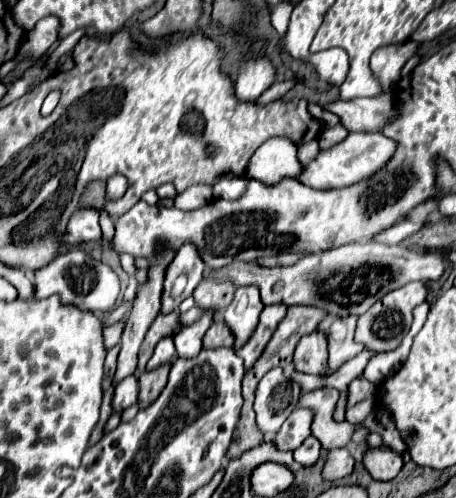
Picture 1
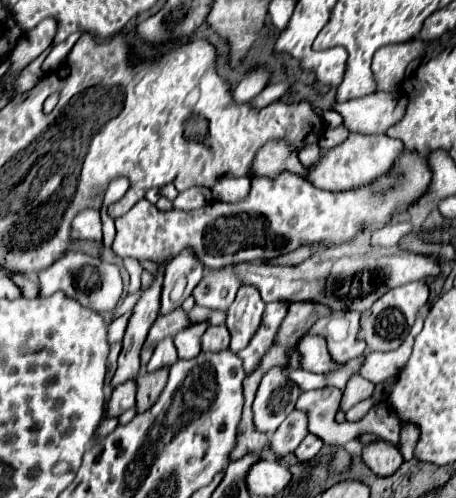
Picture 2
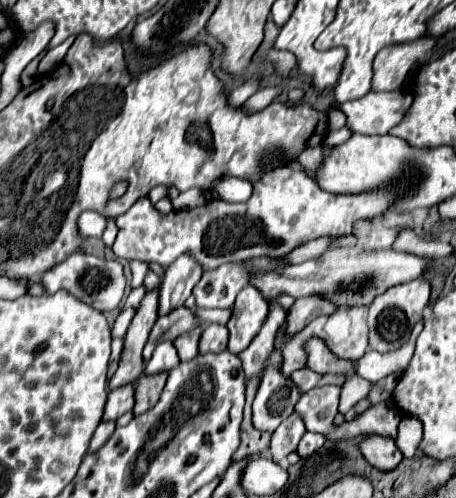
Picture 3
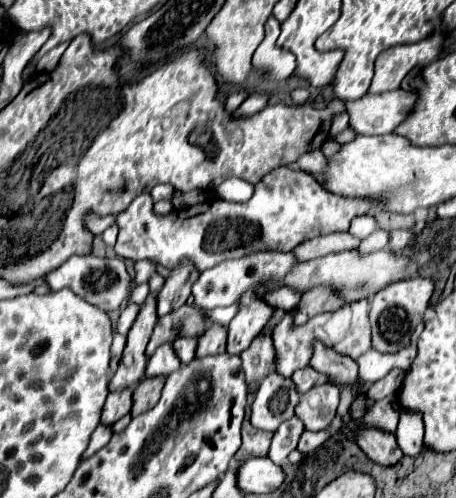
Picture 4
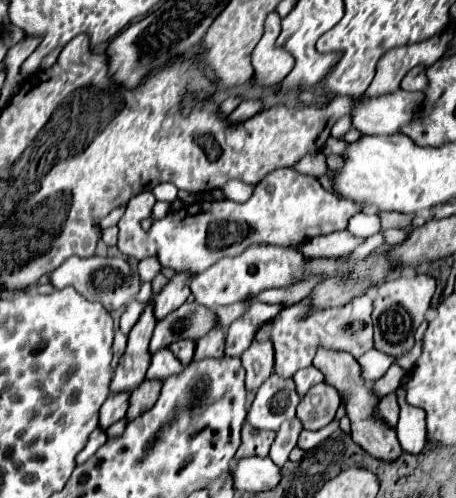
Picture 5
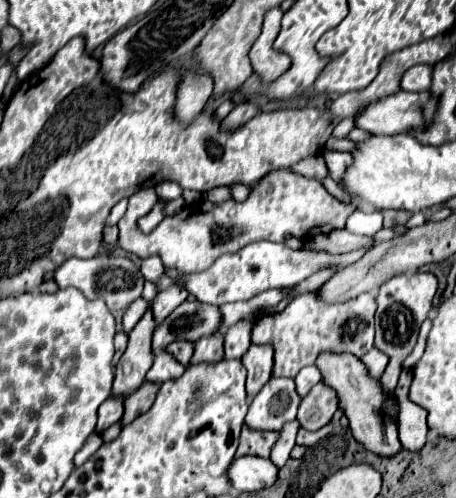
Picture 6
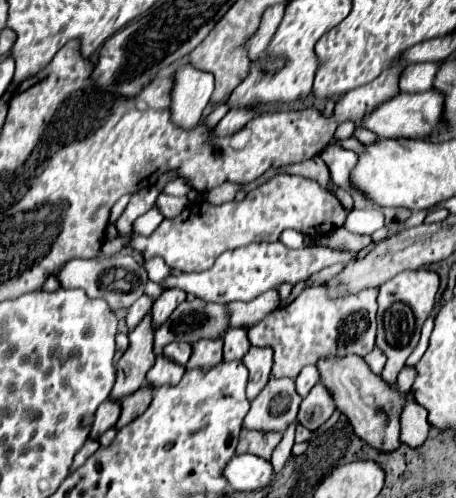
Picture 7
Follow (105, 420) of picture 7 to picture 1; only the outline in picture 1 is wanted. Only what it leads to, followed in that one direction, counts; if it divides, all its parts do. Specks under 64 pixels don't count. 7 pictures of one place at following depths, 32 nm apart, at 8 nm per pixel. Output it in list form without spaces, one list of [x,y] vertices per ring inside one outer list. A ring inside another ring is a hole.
[[[132,374],[132,376],[128,376],[128,380],[124,380],[116,386],[112,406],[114,406],[114,410],[126,410],[136,400],[138,400],[138,378]]]

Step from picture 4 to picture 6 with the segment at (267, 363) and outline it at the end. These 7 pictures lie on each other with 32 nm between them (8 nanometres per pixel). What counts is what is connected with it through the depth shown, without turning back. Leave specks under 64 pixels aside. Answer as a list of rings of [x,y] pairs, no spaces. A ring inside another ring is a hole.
[[[252,344],[248,348],[248,352],[240,358],[244,368],[248,370],[248,378],[246,378],[246,392],[248,398],[254,398],[258,394],[258,390],[270,380],[272,376],[272,346],[270,344]]]

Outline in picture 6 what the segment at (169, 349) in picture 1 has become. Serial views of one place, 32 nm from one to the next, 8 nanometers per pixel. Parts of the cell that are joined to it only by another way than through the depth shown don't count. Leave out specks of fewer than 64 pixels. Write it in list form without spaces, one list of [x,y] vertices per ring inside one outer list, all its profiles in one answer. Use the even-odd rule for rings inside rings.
[[[164,350],[164,352],[158,352],[158,354],[154,356],[154,364],[152,364],[152,368],[148,370],[146,380],[162,384],[162,382],[166,382],[166,380],[170,380],[170,378],[172,378],[172,380],[180,378],[182,372],[184,372],[184,366],[182,366],[178,360],[172,360],[170,352]]]

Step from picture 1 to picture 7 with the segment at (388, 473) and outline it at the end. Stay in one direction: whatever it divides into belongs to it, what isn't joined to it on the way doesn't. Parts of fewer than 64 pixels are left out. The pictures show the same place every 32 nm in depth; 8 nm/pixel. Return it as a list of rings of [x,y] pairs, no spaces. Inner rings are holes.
[[[342,356],[342,358],[324,358],[316,362],[324,386],[332,392],[336,408],[348,418],[354,434],[364,440],[370,448],[380,452],[394,452],[400,446],[400,412],[404,396],[398,394],[394,386],[388,386],[380,376],[372,374],[364,358],[360,356]]]

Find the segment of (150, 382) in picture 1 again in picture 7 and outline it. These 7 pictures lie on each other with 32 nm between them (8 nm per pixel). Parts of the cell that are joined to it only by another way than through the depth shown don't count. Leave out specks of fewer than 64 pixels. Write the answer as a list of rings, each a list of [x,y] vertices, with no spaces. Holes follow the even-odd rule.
[[[144,384],[144,388],[140,388],[140,392],[134,392],[132,396],[126,396],[122,400],[122,414],[120,414],[118,422],[116,422],[116,428],[124,428],[136,416],[146,412],[148,404],[152,402],[152,396],[154,396],[154,388],[148,388],[148,384]]]

